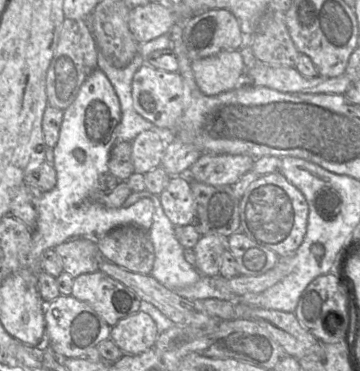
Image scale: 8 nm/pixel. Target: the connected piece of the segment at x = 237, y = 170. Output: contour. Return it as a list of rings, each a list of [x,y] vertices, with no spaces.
[[[203,153],[186,175],[190,180],[207,185],[233,185],[252,170],[254,161],[248,155]]]

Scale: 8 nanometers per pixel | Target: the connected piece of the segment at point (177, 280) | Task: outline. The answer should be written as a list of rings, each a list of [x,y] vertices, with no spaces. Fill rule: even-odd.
[[[147,190],[132,192],[124,201],[122,207],[127,208],[139,199],[148,198],[154,206],[153,222],[148,230],[149,237],[154,247],[154,263],[150,275],[166,288],[176,291],[196,283],[200,278],[200,272],[191,266],[184,257],[184,247],[179,243],[175,235],[175,225],[165,215],[160,203],[159,195],[150,193]]]

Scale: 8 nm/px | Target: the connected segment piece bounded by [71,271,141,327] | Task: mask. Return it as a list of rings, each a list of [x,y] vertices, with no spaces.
[[[101,271],[74,278],[71,295],[89,304],[110,327],[138,312],[141,305],[134,291]]]

